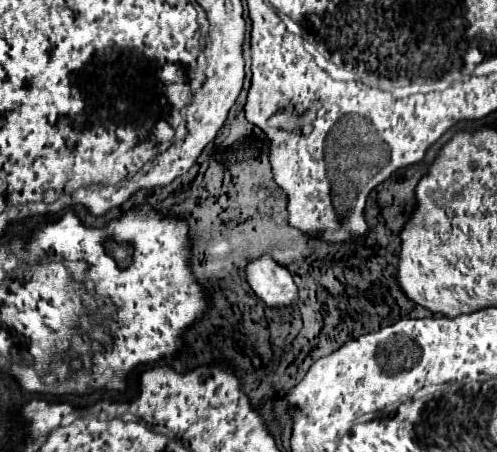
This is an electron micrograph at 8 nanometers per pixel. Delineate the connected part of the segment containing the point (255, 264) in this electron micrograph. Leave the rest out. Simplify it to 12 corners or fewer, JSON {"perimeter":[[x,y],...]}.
{"perimeter":[[261,255],[245,267],[247,283],[265,305],[297,301],[291,273]]}

